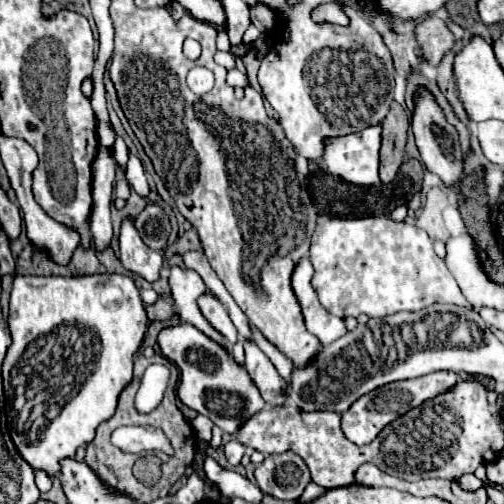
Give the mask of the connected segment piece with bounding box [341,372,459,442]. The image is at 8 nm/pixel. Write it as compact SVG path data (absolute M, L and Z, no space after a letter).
M433 372L421 378L413 378L413 380L403 380L403 382L391 382L387 386L377 388L375 392L369 392L367 396L361 396L343 416L341 416L341 426L345 436L351 442L371 442L375 440L375 436L383 430L383 426L391 424L393 420L397 420L403 414L407 414L409 410L421 406L423 402L449 392L455 384L459 382L459 374L455 372Z

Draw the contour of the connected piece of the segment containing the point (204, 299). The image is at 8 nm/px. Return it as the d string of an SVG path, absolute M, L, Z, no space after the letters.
M205 292L201 298L199 298L199 310L201 314L207 318L207 322L219 332L223 334L223 338L229 342L229 344L235 344L237 342L237 330L225 310L225 306L209 292Z

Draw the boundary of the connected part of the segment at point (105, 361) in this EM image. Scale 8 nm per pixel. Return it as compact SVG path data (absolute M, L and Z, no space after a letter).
M93 274L93 276L71 276L71 278L67 278L67 276L15 276L7 324L9 324L9 332L13 338L13 344L7 350L5 364L3 364L5 416L7 416L9 436L17 448L19 456L33 470L43 470L49 474L49 478L59 478L61 476L61 460L75 458L77 448L89 446L93 442L97 426L115 414L117 398L133 378L133 356L139 350L139 346L143 342L143 334L147 330L147 316L145 316L145 306L139 296L139 288L135 286L135 282L129 276L123 276L123 274Z

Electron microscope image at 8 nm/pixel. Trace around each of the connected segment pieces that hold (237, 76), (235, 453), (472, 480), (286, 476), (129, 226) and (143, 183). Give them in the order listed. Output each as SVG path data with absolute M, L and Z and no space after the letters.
M231 70L229 76L227 76L227 82L229 82L231 86L239 84L239 88L247 88L247 86L249 86L249 78L247 78L247 74L241 72L241 70Z
M231 440L231 442L227 442L227 444L223 446L223 450L225 450L227 460L229 460L233 466L237 466L237 464L241 462L241 458L243 458L243 454L245 454L247 448L245 448L239 440Z
M465 474L458 480L458 482L461 488L469 492L473 492L483 485L483 482L474 474Z
M295 452L267 456L255 470L259 488L279 500L299 500L305 486L311 482L307 464Z
M125 220L121 224L121 264L131 272L147 282L155 282L161 276L163 270L163 254L147 248L143 240L139 240L139 234L135 232L133 220Z
M129 156L129 162L127 162L127 180L129 180L131 188L135 190L135 194L139 194L141 198L149 196L151 190L149 190L143 166L141 166L139 158L135 158L135 156Z

